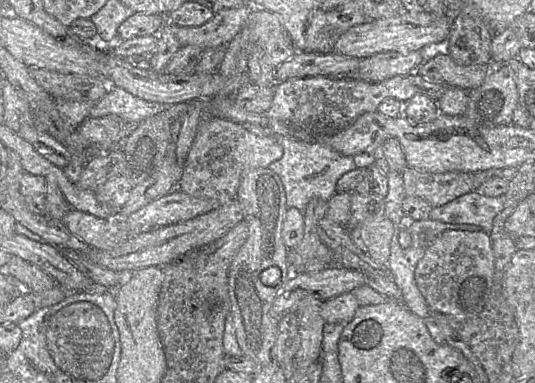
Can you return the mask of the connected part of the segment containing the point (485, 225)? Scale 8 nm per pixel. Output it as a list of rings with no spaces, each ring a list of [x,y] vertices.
[[[471,191],[443,205],[434,206],[427,218],[444,224],[470,224],[490,233],[494,218],[507,207],[505,193],[488,197]]]

